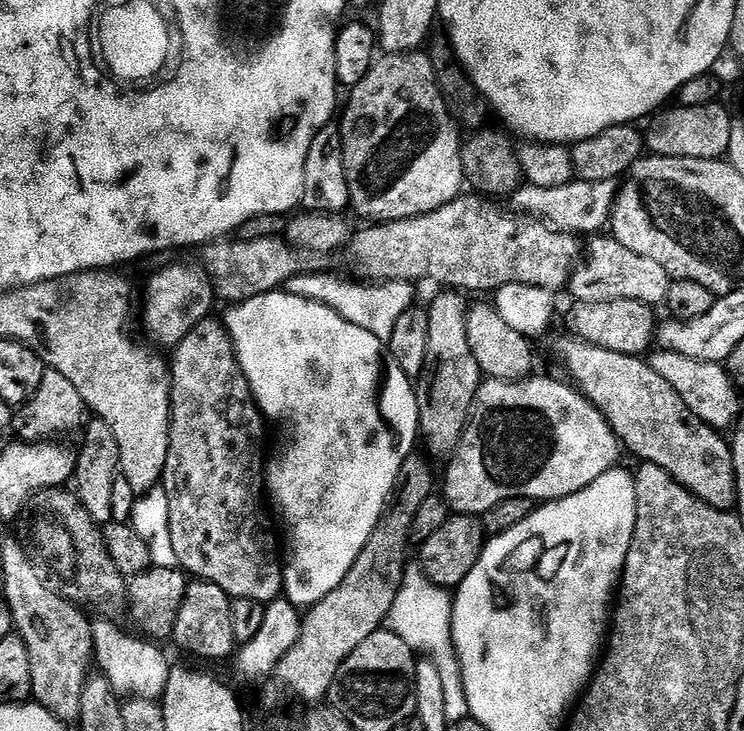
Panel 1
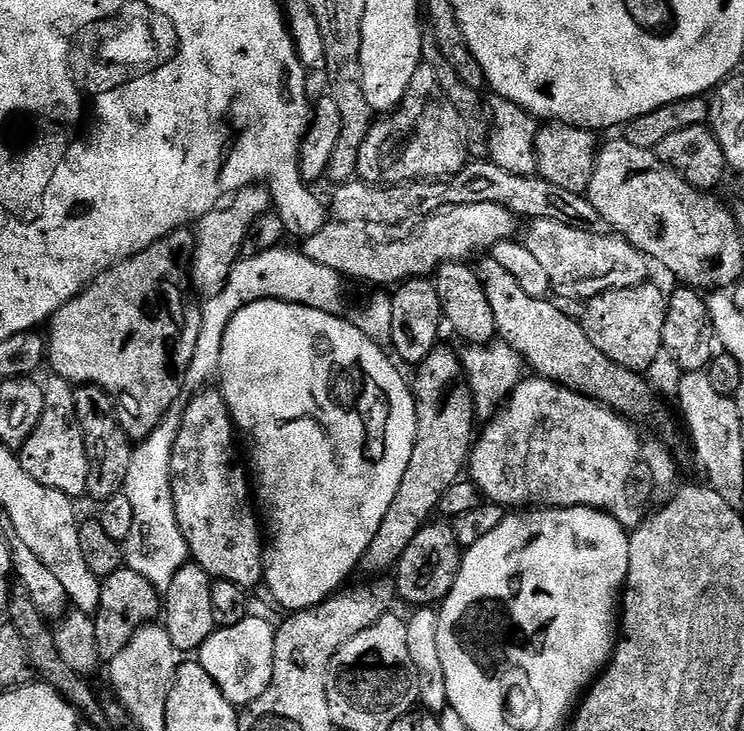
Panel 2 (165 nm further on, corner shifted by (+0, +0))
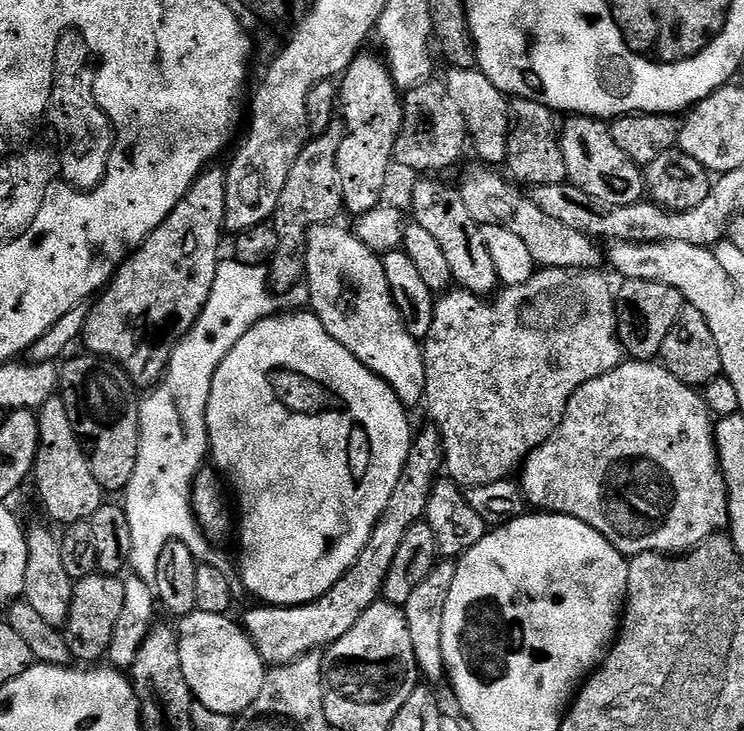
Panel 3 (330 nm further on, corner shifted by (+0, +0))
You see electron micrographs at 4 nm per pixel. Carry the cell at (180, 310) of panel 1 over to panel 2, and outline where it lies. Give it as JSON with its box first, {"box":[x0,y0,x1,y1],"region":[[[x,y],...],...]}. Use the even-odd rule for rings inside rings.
{"box":[190,186,272,297],"region":[[[253,186],[235,192],[227,202],[210,210],[198,221],[196,253],[192,256],[190,284],[201,297],[217,296],[222,286],[226,286],[232,267],[241,259],[250,226],[254,226],[254,222],[258,222],[258,218],[262,218],[262,214],[269,212],[272,207],[271,191],[264,186]]]}

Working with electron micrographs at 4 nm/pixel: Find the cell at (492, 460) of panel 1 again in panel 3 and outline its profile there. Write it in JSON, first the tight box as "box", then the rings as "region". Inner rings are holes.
{"box":[518,359,728,558],"region":[[[629,359],[627,362],[621,362],[614,370],[574,390],[564,410],[560,425],[554,430],[552,437],[542,442],[542,446],[538,446],[525,458],[522,471],[518,476],[518,483],[524,489],[524,497],[533,509],[544,514],[573,516],[586,522],[586,526],[598,530],[598,534],[606,537],[625,558],[631,558],[643,552],[663,552],[665,554],[690,552],[711,536],[728,528],[728,486],[720,469],[714,435],[714,417],[704,405],[703,395],[693,385],[683,384],[678,378],[674,378],[674,374],[670,374],[670,370],[660,362]]]}

